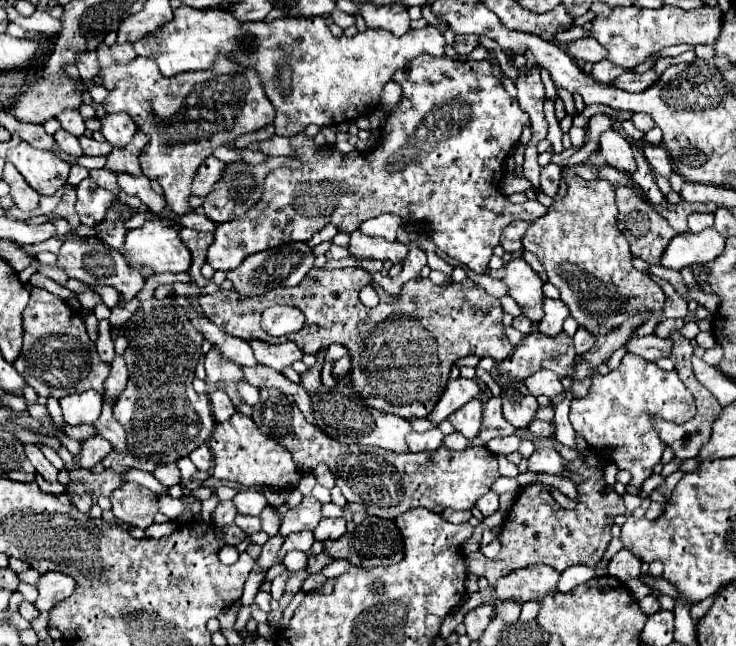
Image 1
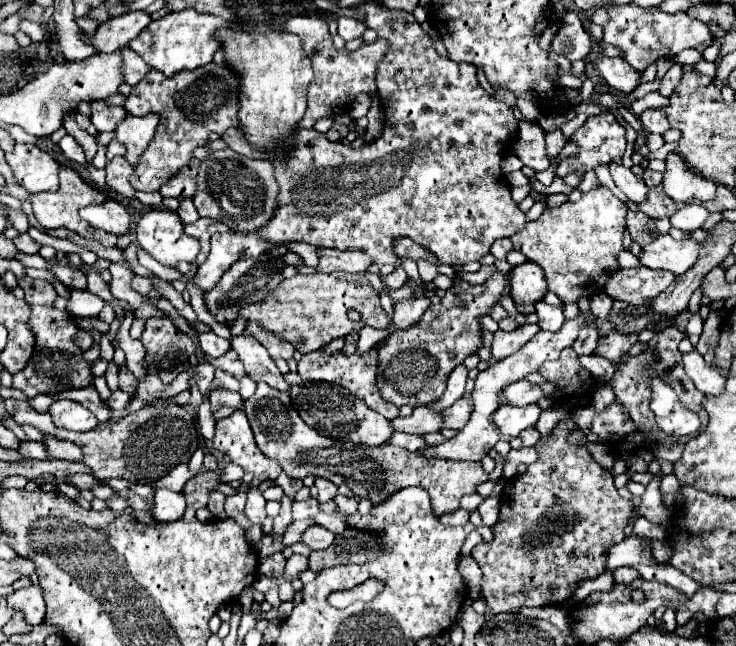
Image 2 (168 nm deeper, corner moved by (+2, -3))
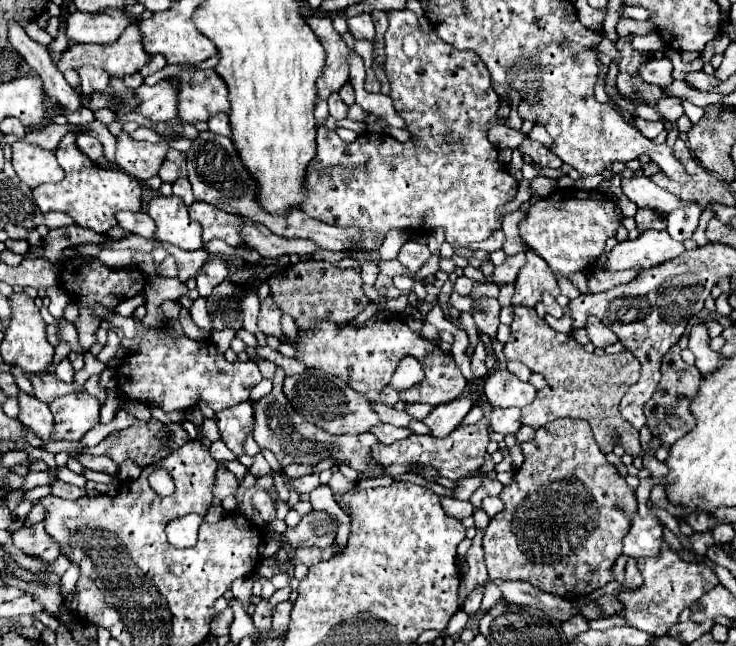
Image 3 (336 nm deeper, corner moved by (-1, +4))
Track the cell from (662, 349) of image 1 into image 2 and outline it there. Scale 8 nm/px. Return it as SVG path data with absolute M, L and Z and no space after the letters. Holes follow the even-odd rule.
M614 331L614 333L604 335L598 341L598 347L596 347L594 353L596 355L602 355L602 357L606 357L610 361L618 361L618 359L622 359L630 351L630 347L636 341L638 341L638 335L624 335L624 333Z

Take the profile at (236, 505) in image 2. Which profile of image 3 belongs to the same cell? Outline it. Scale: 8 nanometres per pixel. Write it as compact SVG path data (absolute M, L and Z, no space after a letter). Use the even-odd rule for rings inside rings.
M223 466L217 468L217 476L215 476L215 498L223 500L231 494L235 494L237 490L237 478Z

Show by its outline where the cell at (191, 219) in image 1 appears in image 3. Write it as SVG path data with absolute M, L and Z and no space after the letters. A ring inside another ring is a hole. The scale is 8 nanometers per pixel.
M179 178L179 180L173 182L173 194L181 196L187 206L191 206L193 200L195 200L195 198L193 198L193 192L191 192L191 184L189 184L187 178Z

